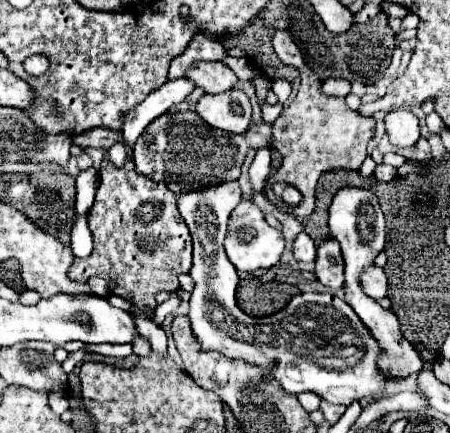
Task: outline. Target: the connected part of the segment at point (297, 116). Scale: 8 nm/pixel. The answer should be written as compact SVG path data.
M275 32L273 48L277 56L281 58L281 62L301 72L301 86L299 86L295 100L289 104L289 108L273 122L273 148L277 148L283 154L283 166L271 180L287 182L295 186L303 194L303 200L299 206L289 206L281 198L277 198L273 190L265 190L265 196L279 210L289 212L297 218L303 218L303 216L309 216L315 209L315 191L319 174L331 172L331 170L359 170L363 160L369 156L367 144L375 132L375 118L353 112L345 104L345 98L323 96L321 80L303 62L303 56L297 44L287 32Z

